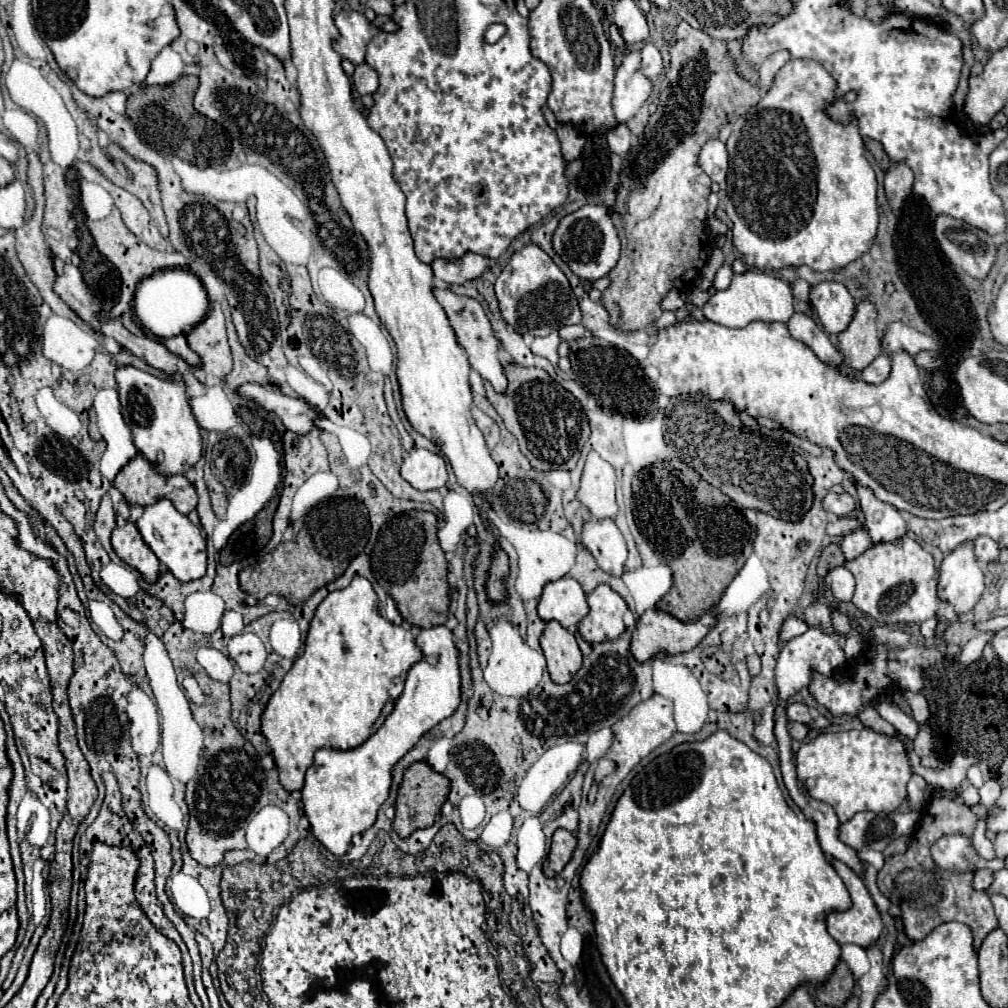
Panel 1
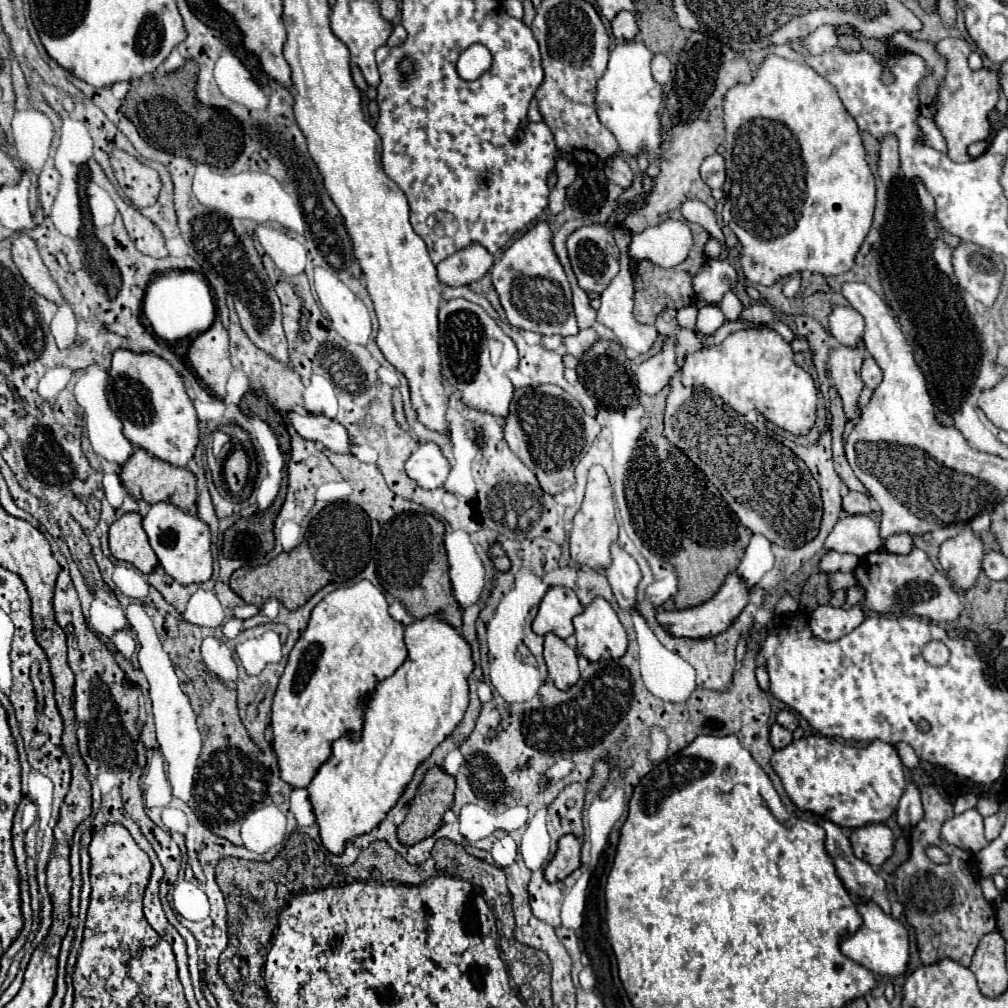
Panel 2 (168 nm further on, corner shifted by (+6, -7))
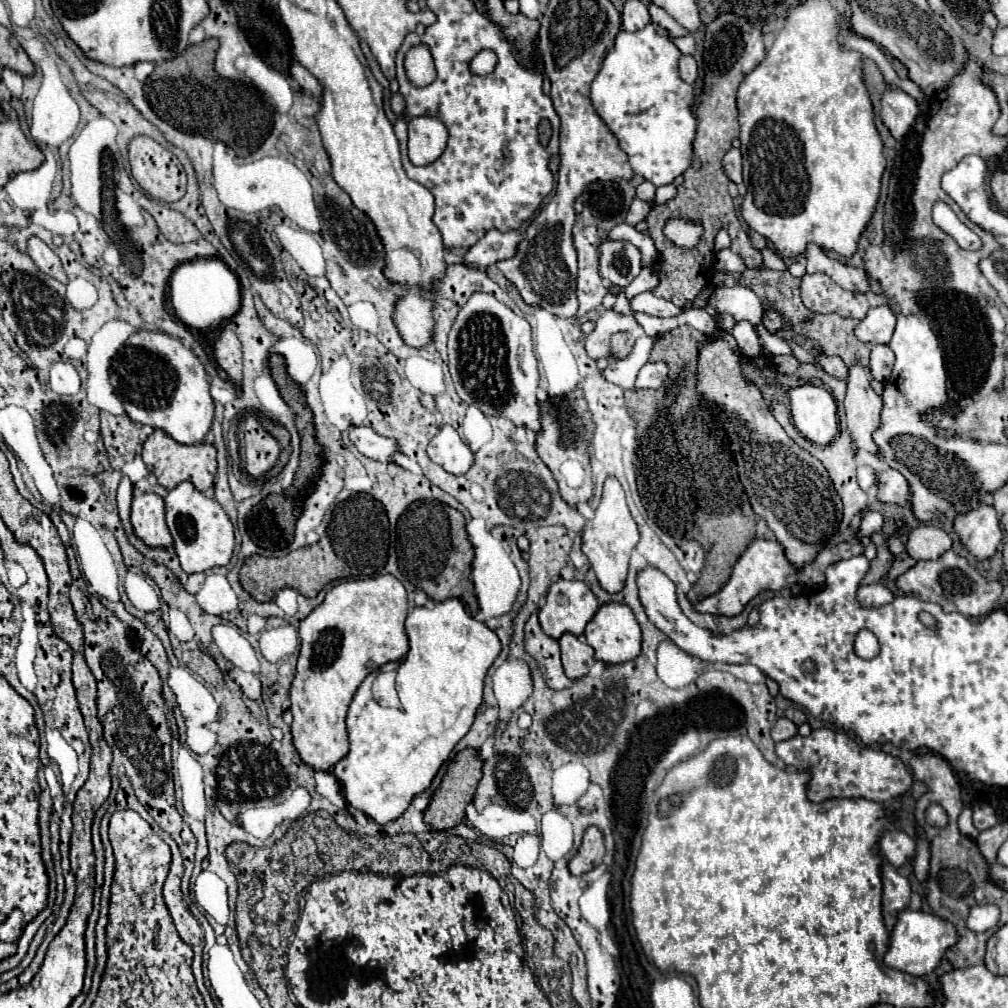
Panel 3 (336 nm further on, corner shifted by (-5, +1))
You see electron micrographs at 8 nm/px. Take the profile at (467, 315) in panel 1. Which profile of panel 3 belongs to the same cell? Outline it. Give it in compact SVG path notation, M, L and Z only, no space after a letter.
M476 292L460 310L458 318L452 324L452 330L448 334L448 362L450 362L450 374L456 386L458 396L470 404L482 410L486 416L504 416L512 420L516 426L528 428L532 432L542 432L540 424L540 406L536 398L538 390L538 366L536 356L532 352L532 336L530 336L530 324L516 316L508 306L500 304L494 296Z

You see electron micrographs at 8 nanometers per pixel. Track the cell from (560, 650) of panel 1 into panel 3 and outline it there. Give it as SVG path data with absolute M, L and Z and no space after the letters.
M564 634L560 640L562 648L562 666L568 678L578 680L588 674L588 668L594 664L594 650L586 644L582 636Z

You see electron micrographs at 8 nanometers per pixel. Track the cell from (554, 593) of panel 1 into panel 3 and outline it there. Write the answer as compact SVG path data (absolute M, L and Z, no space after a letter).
M560 578L560 580L556 580L556 582L548 588L546 602L544 602L544 606L540 608L540 612L538 612L538 620L540 620L542 630L544 630L550 638L554 638L554 640L558 640L558 638L560 638L562 634L566 634L566 632L570 632L570 634L574 634L574 636L580 636L580 634L584 632L584 626L586 626L586 624L592 620L592 616L598 612L598 608L600 608L600 604L598 604L594 592L590 590L590 586L588 586L586 582Z

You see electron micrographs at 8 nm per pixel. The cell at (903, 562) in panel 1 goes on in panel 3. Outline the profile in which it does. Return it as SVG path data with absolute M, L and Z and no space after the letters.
M948 550L944 556L938 560L920 560L914 568L910 568L906 574L902 574L896 580L896 586L904 594L916 594L924 602L936 602L940 604L946 612L960 612L964 616L986 616L994 610L1000 594L1002 594L1002 584L998 580L986 580L964 556L954 554Z

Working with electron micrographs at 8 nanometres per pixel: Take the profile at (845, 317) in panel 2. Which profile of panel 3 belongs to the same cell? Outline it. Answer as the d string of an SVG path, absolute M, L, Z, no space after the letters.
M888 306L870 308L866 318L856 326L856 336L866 344L888 344L896 326L896 314Z

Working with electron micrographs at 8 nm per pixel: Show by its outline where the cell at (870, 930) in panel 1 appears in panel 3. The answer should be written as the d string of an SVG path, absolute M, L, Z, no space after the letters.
M904 910L900 912L896 928L890 934L890 948L884 956L884 962L888 964L888 968L906 972L910 976L926 976L940 966L946 950L952 948L956 942L958 942L958 930L950 920L940 918L936 914Z

